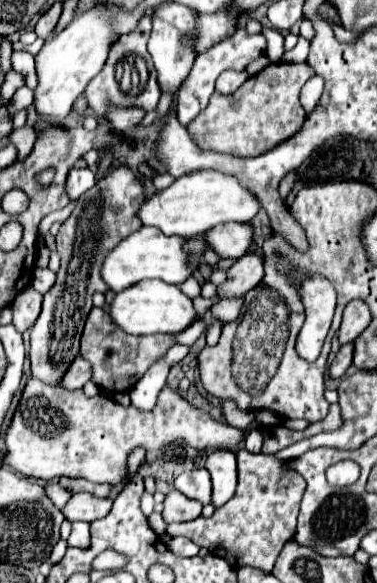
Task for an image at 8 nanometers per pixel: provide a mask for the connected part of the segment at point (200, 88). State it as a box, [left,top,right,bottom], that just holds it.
[178,28,268,126]

